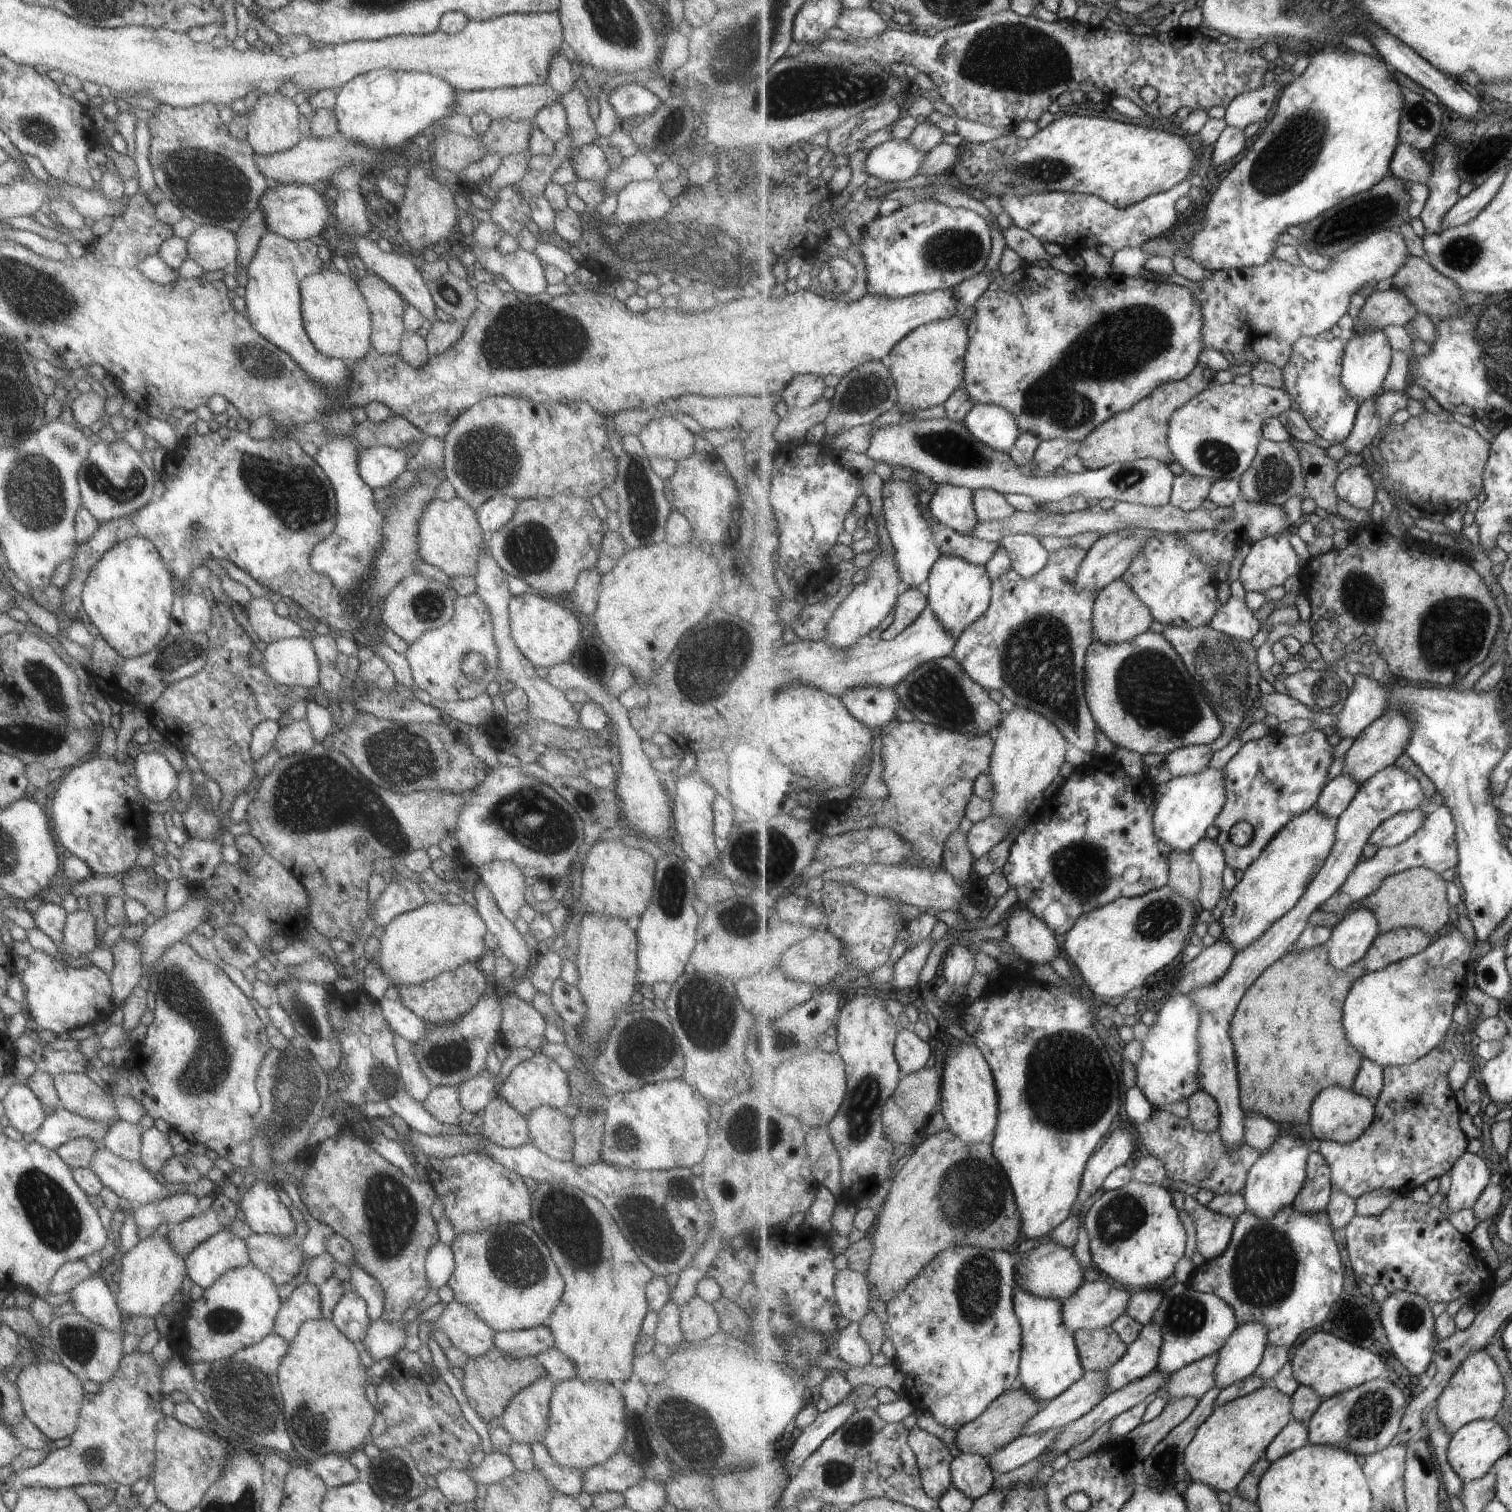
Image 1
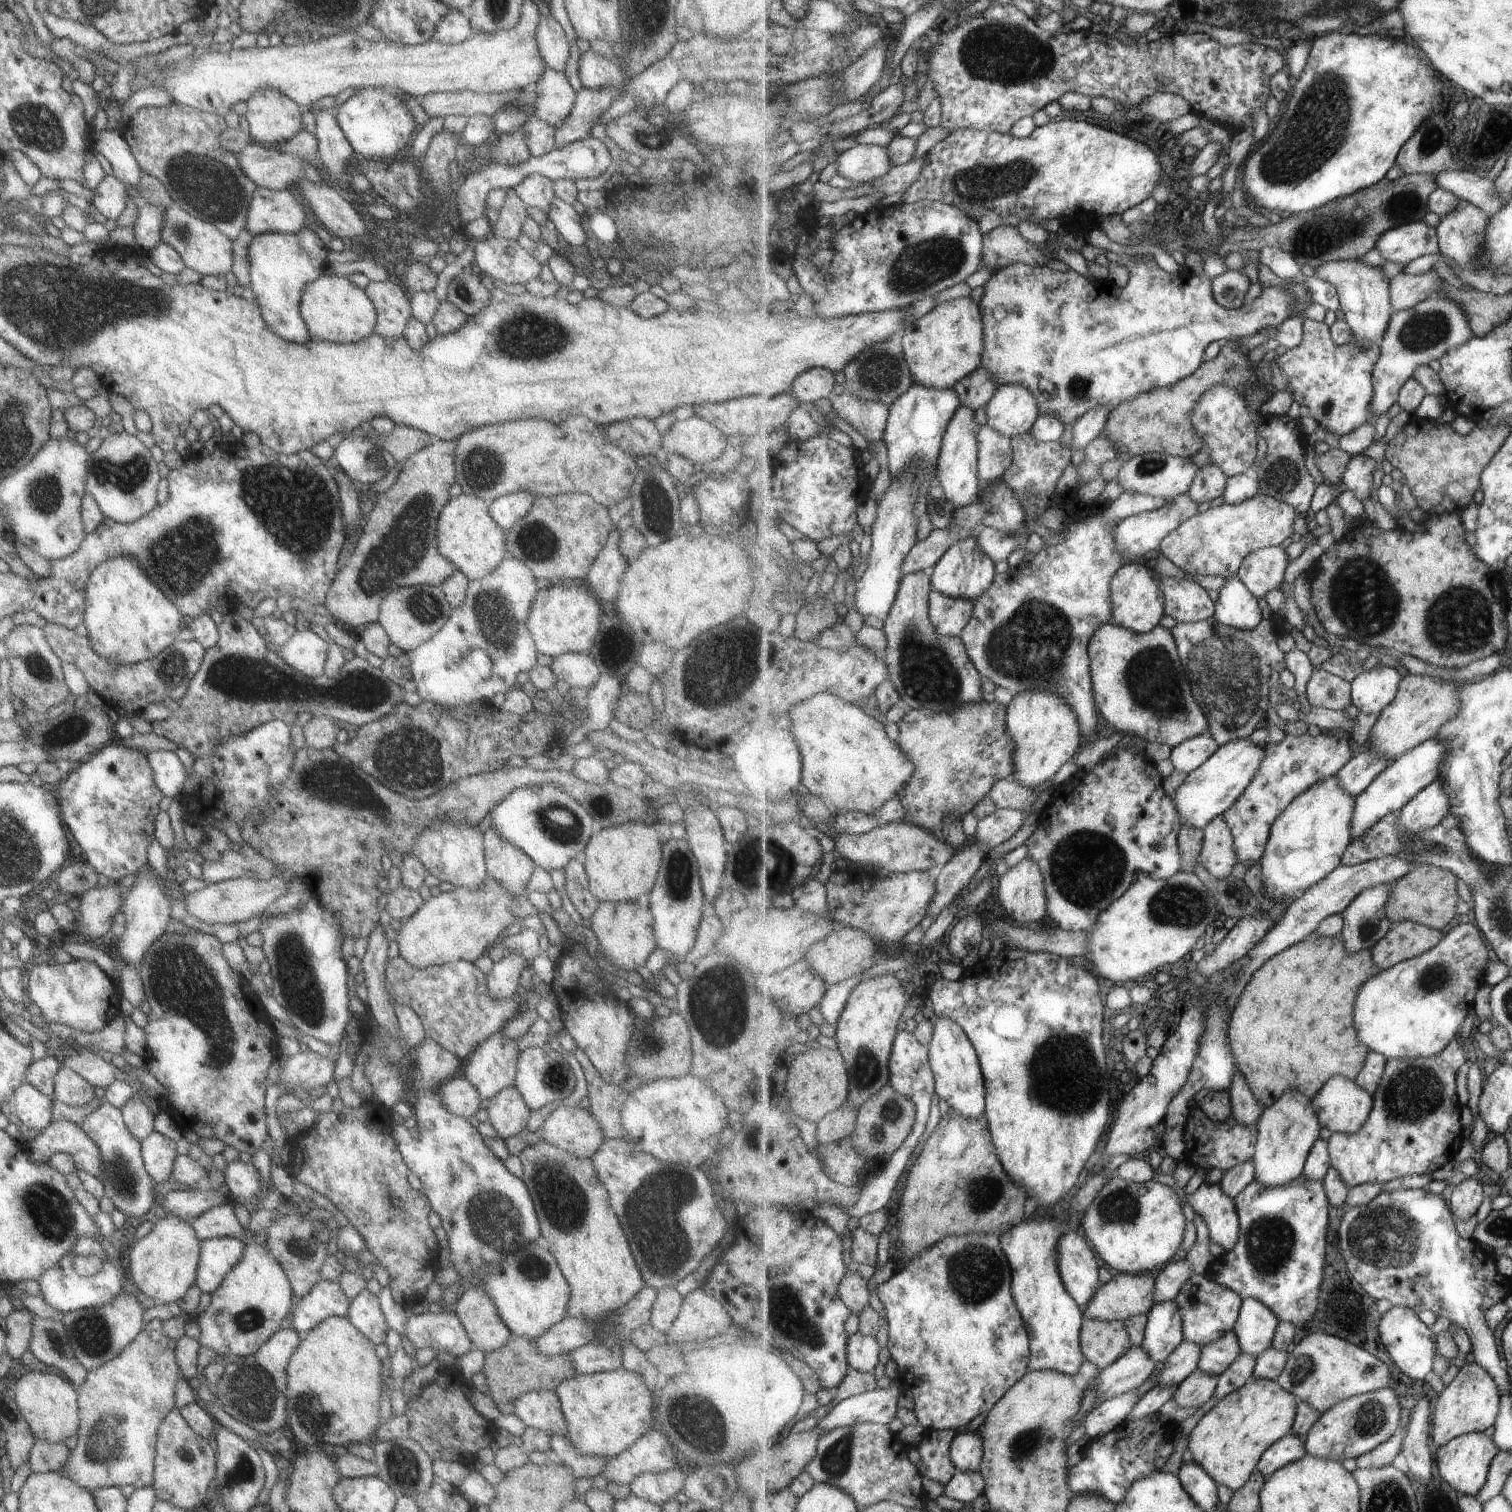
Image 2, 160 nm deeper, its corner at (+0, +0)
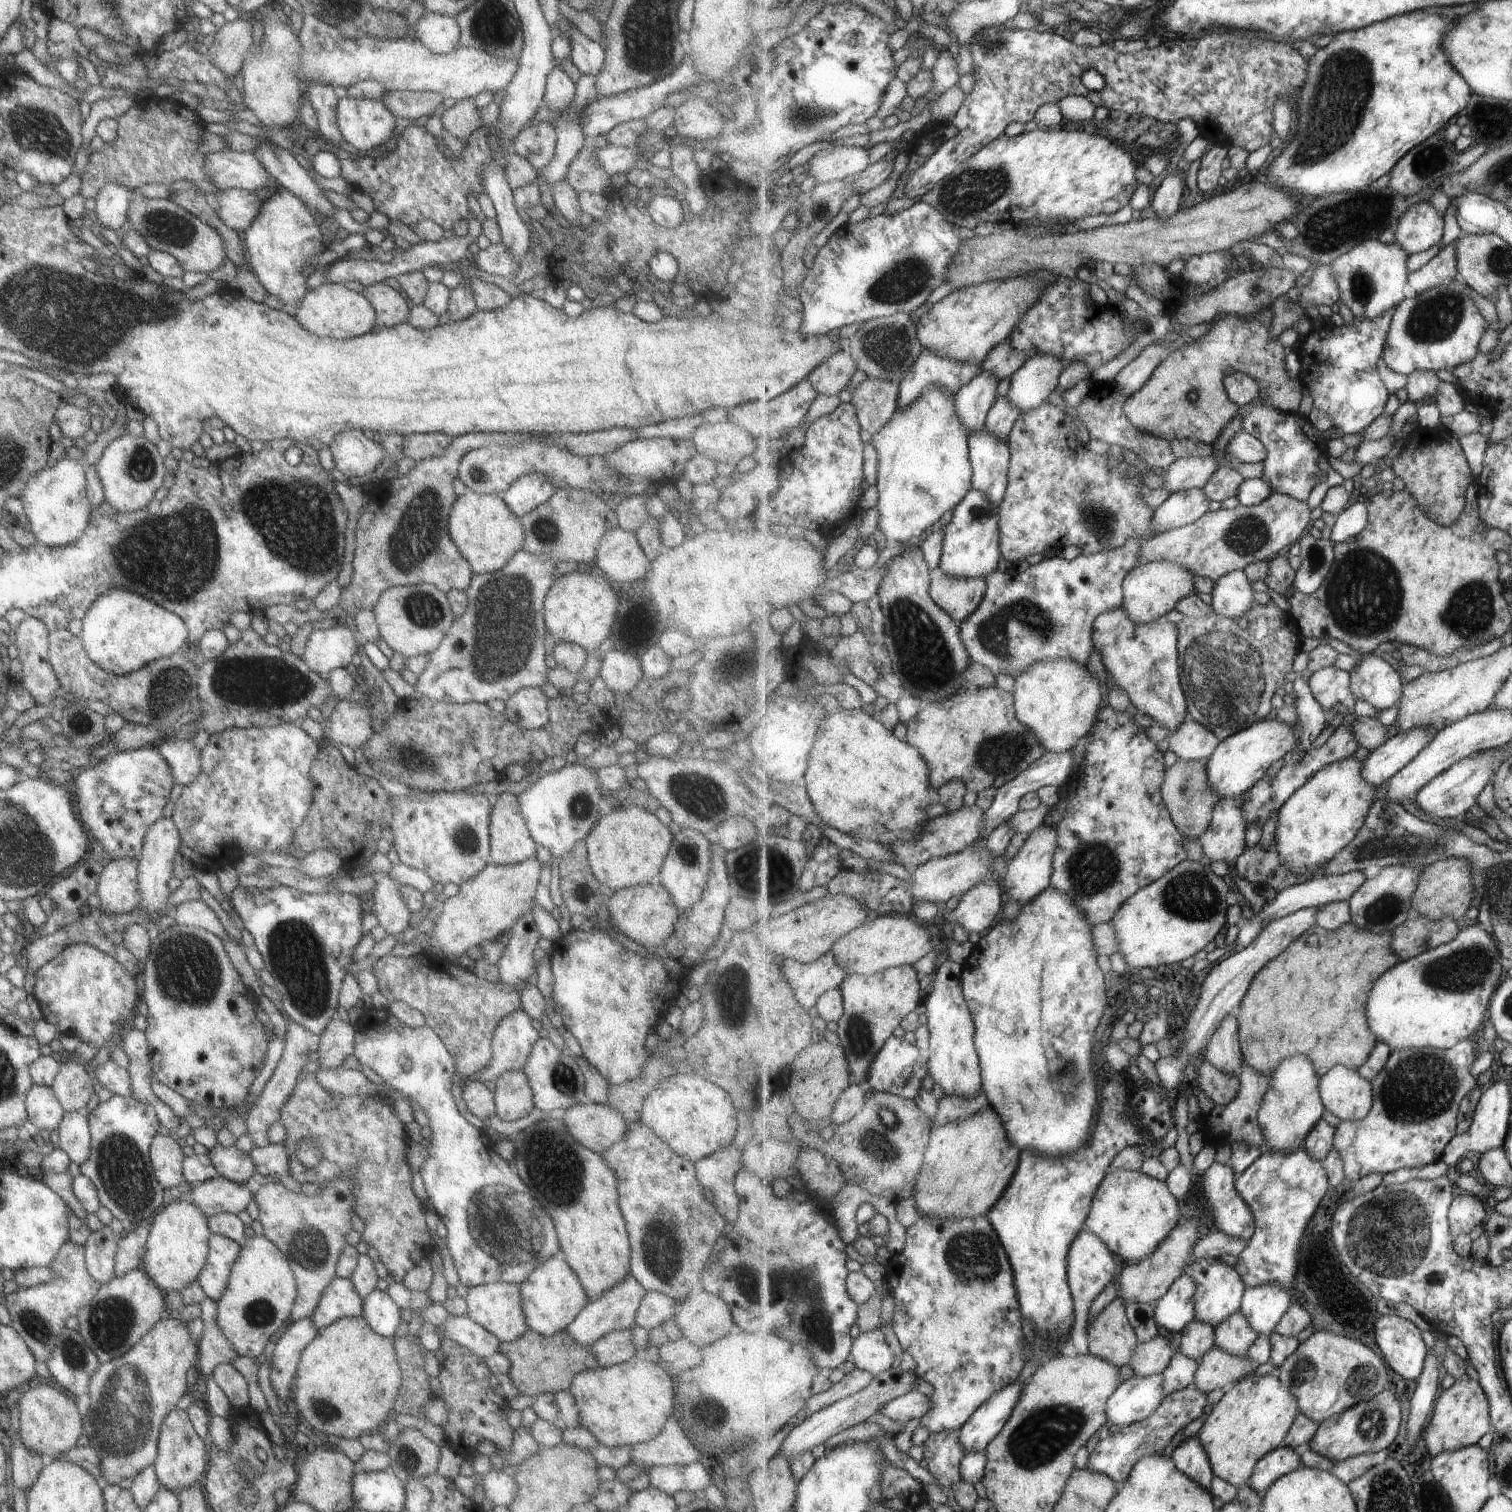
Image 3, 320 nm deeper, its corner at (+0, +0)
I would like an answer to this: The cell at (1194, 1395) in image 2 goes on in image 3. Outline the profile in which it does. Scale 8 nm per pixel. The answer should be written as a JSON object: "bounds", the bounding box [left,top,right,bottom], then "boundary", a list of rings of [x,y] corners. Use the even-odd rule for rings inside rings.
{"bounds":[1194,1346,1259,1394],"boundary":[[[1219,1346],[1205,1354],[1199,1360],[1194,1385],[1207,1394],[1220,1393],[1223,1388],[1235,1387],[1241,1378],[1253,1374],[1259,1364],[1253,1362],[1249,1356],[1235,1356]]]}

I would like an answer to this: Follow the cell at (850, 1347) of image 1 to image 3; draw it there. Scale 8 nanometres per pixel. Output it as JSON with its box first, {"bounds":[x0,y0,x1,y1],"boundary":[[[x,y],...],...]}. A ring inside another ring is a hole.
{"bounds":[851,1328,895,1375],"boundary":[[[881,1328],[863,1332],[853,1340],[851,1362],[855,1367],[870,1371],[873,1375],[883,1374],[895,1362],[895,1352]]]}

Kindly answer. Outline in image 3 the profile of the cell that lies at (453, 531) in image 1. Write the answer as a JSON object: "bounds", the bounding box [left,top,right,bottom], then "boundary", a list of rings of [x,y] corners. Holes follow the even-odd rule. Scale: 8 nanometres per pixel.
{"bounds":[446,491,524,575],"boundary":[[[467,491],[451,505],[446,531],[461,556],[469,563],[473,575],[499,570],[521,549],[524,532],[519,519],[507,508],[500,494],[486,495]]]}

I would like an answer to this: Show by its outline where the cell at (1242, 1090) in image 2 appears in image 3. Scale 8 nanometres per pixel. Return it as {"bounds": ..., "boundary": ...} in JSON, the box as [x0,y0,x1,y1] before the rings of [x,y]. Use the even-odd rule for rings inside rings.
{"bounds":[1204,1014,1244,1076],"boundary":[[[1231,1014],[1215,1032],[1204,1059],[1223,1072],[1241,1076],[1244,1053],[1241,1049],[1238,1016]]]}

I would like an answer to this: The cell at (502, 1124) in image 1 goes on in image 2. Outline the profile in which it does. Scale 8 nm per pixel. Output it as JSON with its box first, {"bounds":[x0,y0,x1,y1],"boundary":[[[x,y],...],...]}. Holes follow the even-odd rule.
{"bounds":[486,1085,530,1140],"boundary":[[[511,1085],[489,1097],[486,1112],[497,1138],[504,1140],[524,1129],[530,1110]]]}

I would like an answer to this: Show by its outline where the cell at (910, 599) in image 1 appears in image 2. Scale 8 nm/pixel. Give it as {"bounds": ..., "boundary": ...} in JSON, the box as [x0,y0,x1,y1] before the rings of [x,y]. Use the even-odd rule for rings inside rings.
{"bounds":[884,571,984,712],"boundary":[[[925,571],[902,576],[896,603],[884,618],[888,638],[886,663],[894,688],[910,709],[951,712],[984,698],[982,674],[973,664],[960,636],[942,635],[930,619],[932,580]]]}

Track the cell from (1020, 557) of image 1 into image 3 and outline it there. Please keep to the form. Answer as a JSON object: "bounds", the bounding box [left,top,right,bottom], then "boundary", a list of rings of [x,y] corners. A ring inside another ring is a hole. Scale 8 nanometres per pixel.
{"bounds":[969,430,1011,506],"boundary":[[[988,430],[973,432],[969,438],[973,466],[973,488],[983,492],[995,506],[1001,506],[1009,487],[1011,452],[1007,440],[999,440]]]}

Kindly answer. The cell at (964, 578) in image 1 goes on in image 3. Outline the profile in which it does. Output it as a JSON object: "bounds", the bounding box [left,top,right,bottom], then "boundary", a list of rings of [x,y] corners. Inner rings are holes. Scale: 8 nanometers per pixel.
{"bounds":[940,488,1001,577],"boundary":[[[975,488],[953,511],[951,521],[944,527],[944,542],[940,570],[946,576],[989,577],[1001,562],[1000,506],[995,506],[983,492]]]}

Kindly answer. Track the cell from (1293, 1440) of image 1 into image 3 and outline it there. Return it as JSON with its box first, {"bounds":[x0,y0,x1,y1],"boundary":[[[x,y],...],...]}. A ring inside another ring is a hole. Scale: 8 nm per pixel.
{"bounds":[1250,1445,1301,1494],"boundary":[[[1282,1445],[1257,1464],[1250,1484],[1257,1488],[1257,1492],[1264,1494],[1269,1486],[1286,1474],[1301,1468],[1301,1465],[1301,1451]]]}

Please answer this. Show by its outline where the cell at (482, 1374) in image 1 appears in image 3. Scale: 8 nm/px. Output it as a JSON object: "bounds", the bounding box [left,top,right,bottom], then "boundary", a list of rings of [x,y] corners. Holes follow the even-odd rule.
{"bounds":[498,1329,598,1396],"boundary":[[[528,1329],[521,1337],[502,1343],[498,1353],[510,1363],[507,1375],[521,1395],[537,1396],[567,1391],[579,1372],[598,1367],[590,1346],[573,1343],[563,1331],[552,1336],[542,1336]]]}

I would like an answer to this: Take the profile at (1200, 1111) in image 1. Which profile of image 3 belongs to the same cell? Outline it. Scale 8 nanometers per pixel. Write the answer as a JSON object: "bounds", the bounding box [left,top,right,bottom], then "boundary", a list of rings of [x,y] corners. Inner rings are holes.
{"bounds":[1196,1060,1241,1106],"boundary":[[[1206,1060],[1200,1066],[1196,1077],[1202,1092],[1213,1101],[1214,1105],[1227,1106],[1240,1092],[1241,1080],[1237,1074],[1223,1072]]]}

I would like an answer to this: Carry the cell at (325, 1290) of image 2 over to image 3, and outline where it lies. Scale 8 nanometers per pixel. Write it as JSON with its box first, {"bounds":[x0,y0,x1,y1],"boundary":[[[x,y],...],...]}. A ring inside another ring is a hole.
{"bounds":[310,1277,362,1330],"boundary":[[[334,1277],[310,1314],[310,1323],[319,1330],[344,1317],[361,1317],[362,1303],[348,1279]]]}

